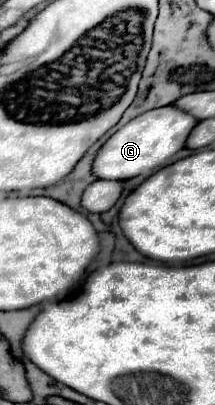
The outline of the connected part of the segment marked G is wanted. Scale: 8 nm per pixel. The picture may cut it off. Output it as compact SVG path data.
M172 105L150 109L132 121L128 121L124 127L120 127L112 137L106 139L106 143L98 149L94 161L92 161L92 175L98 179L116 179L124 181L142 173L158 171L160 167L172 163L172 155L178 153L184 147L184 141L198 119L192 115L186 115L182 109L176 109Z

